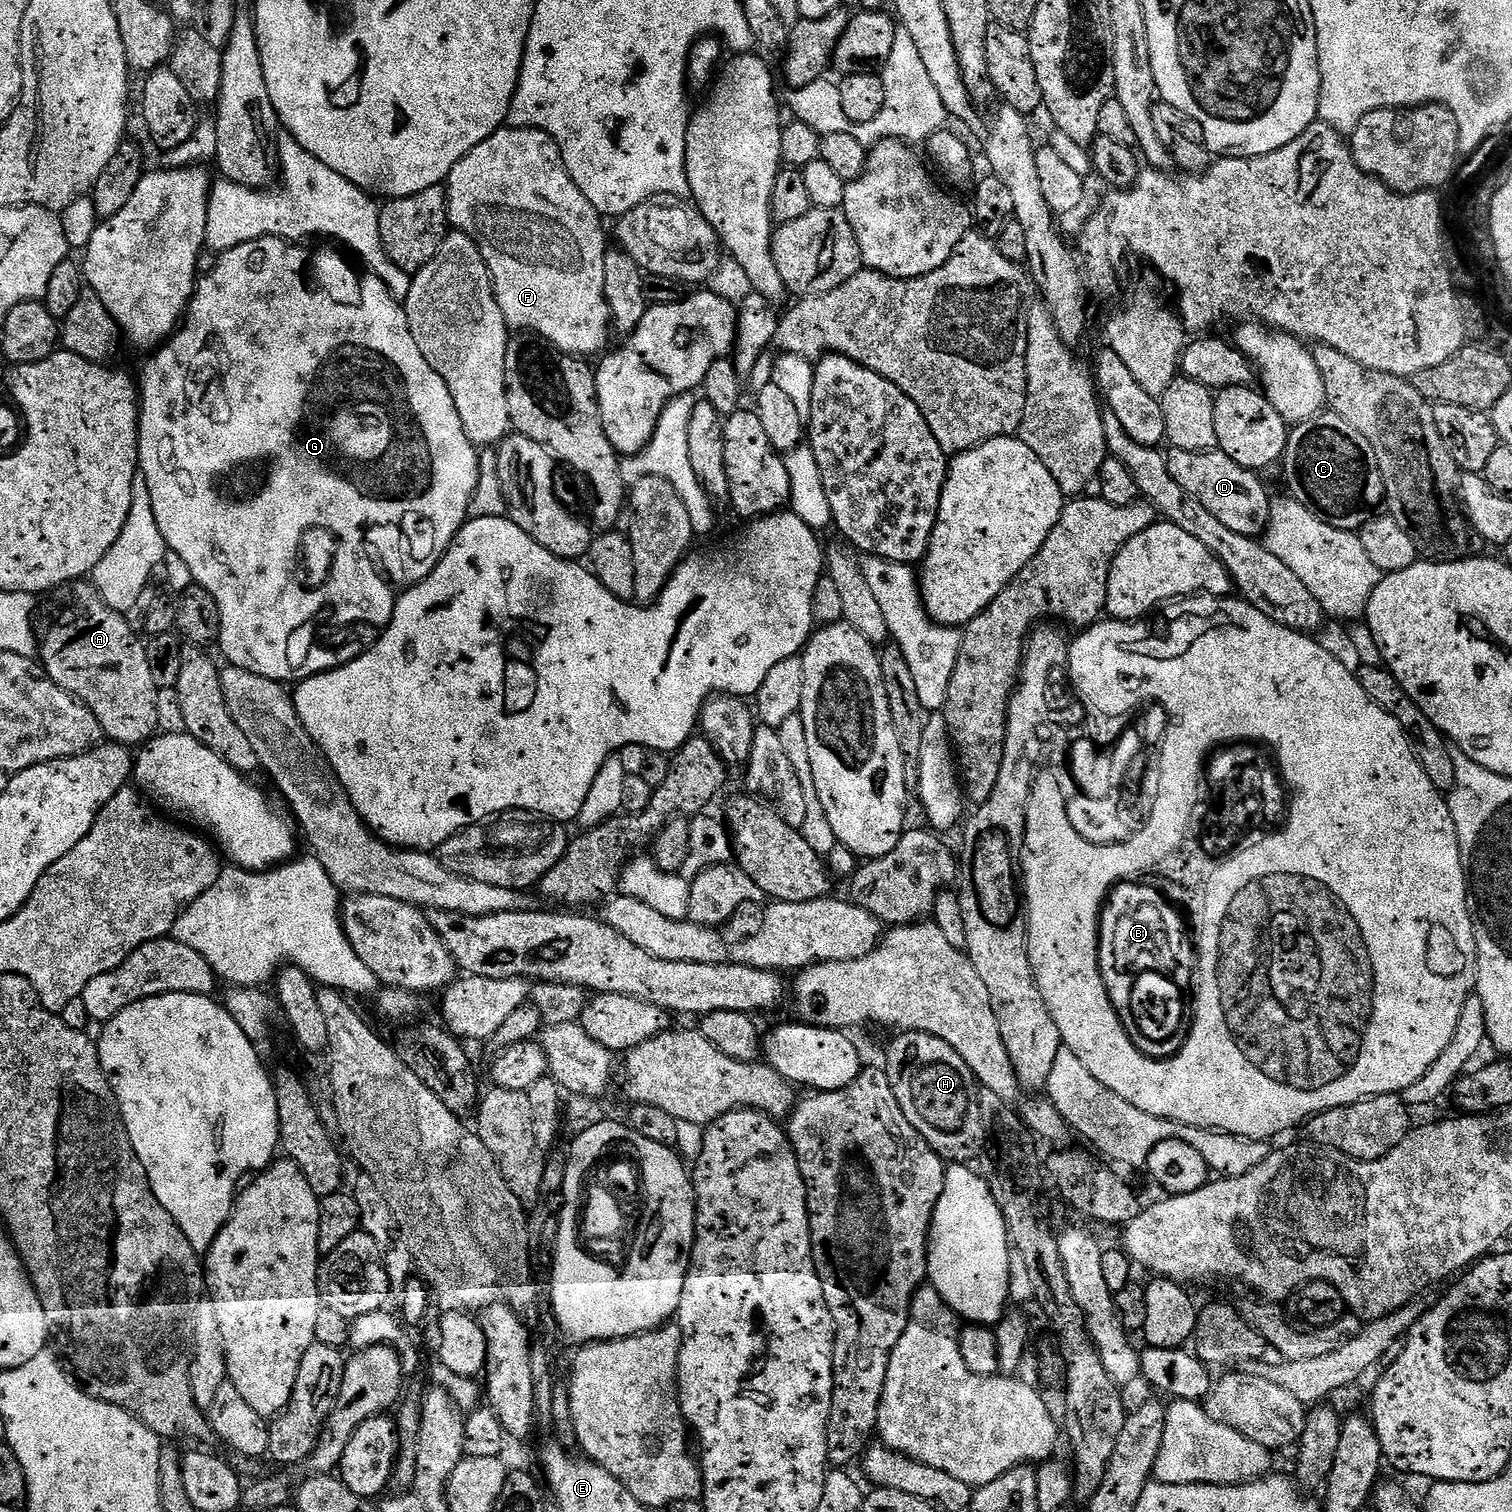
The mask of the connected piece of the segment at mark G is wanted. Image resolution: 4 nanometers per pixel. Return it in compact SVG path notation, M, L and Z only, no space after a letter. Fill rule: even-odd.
M258 236L255 240L244 240L241 244L228 249L219 257L214 270L199 277L196 291L192 293L192 301L188 303L188 311L182 317L182 327L169 339L173 340L169 344L161 343L155 349L157 352L144 364L144 373L138 376L140 393L139 471L146 478L146 486L150 486L150 502L154 506L154 518L158 518L158 526L164 535L165 545L171 551L182 554L186 566L190 566L193 581L201 584L206 590L210 590L210 594L214 594L222 618L218 647L224 651L224 656L228 659L227 663L281 682L288 682L291 676L303 678L337 667L336 655L325 644L320 644L322 621L325 618L331 618L333 622L357 619L376 620L386 626L392 621L398 595L396 589L393 588L396 580L400 586L404 586L417 584L418 581L426 579L434 570L437 562L444 557L444 551L452 545L453 538L460 533L460 527L469 519L468 507L470 498L476 489L478 466L480 465L477 445L472 443L472 439L468 437L468 431L464 429L464 423L456 409L450 386L445 382L444 375L428 361L426 354L422 354L412 333L412 328L408 325L408 316L404 313L401 301L392 297L393 289L386 283L385 277L383 275L375 276L372 272L359 272L354 265L348 264L347 258L342 253L335 252L332 248L312 249L303 248L304 246L303 243L293 242L282 236ZM400 560L404 563L405 569L400 568ZM317 614L320 615L320 622L314 622Z

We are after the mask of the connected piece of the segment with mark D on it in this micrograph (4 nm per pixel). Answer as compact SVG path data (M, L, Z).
M1172 448L1166 459L1170 474L1174 474L1174 480L1191 496L1196 496L1198 502L1202 502L1202 506L1210 510L1210 514L1230 526L1230 530L1256 538L1267 529L1273 497L1268 496L1263 482L1256 477L1259 475L1253 469L1244 468L1234 462L1234 458L1219 450L1195 452Z

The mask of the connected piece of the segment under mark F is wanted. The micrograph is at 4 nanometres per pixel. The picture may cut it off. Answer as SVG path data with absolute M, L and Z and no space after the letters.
M502 126L497 132L490 134L490 138L478 142L478 146L474 146L474 150L467 152L454 166L454 170L450 170L446 181L446 191L448 194L448 219L451 227L456 230L465 230L470 234L475 233L478 237L482 258L492 275L492 285L496 291L498 306L502 306L504 316L513 329L531 330L533 333L543 336L553 348L558 348L562 352L571 352L573 356L581 358L591 357L591 352L603 353L609 347L608 332L610 336L613 326L612 311L606 302L606 286L602 274L602 262L606 251L604 228L600 225L602 216L590 202L590 198L586 198L586 194L582 194L582 190L578 190L574 178L566 170L560 148L556 145L556 140L552 135L535 126L527 128Z

